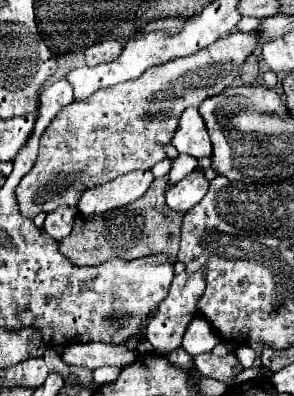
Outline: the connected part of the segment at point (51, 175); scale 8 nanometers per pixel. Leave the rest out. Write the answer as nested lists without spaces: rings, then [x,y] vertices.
[[[232,32],[230,36],[224,36],[222,40],[210,44],[210,48],[196,52],[194,56],[184,56],[160,64],[158,68],[148,68],[138,80],[128,80],[118,86],[102,88],[94,92],[90,98],[72,102],[66,108],[62,108],[62,112],[58,112],[58,116],[40,136],[40,152],[34,168],[18,184],[18,204],[22,206],[22,214],[34,218],[38,212],[48,214],[60,206],[76,208],[82,194],[88,188],[102,186],[104,182],[110,182],[132,170],[150,170],[156,162],[164,160],[166,158],[164,146],[170,144],[182,112],[190,106],[200,106],[200,102],[204,102],[206,98],[216,96],[218,92],[232,86],[236,78],[226,78],[226,72],[242,66],[242,62],[246,60],[246,56],[252,54],[256,44],[258,44],[256,32],[248,34]]]

